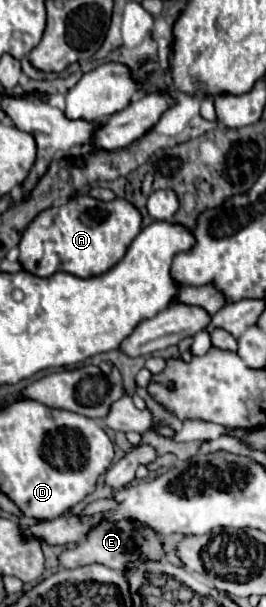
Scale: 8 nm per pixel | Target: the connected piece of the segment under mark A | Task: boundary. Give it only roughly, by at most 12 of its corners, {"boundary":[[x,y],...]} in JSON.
{"boundary":[[78,195],[36,215],[20,265],[36,277],[112,269],[142,229],[126,199]]}

